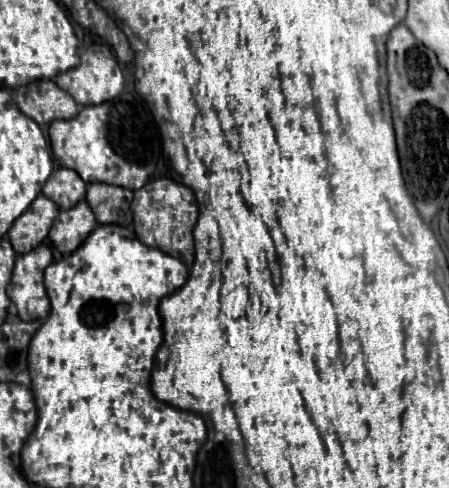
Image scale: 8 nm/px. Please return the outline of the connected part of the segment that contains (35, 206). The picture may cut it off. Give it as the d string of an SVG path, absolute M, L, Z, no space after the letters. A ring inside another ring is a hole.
M40 194L32 202L32 206L20 218L14 220L8 232L16 254L26 254L28 250L36 248L48 236L48 230L56 220L56 214L58 206Z

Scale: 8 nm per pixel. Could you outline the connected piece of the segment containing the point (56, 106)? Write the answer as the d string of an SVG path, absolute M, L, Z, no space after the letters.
M38 80L16 90L18 108L40 126L52 120L68 120L78 114L78 104L74 98L60 90L52 80Z

